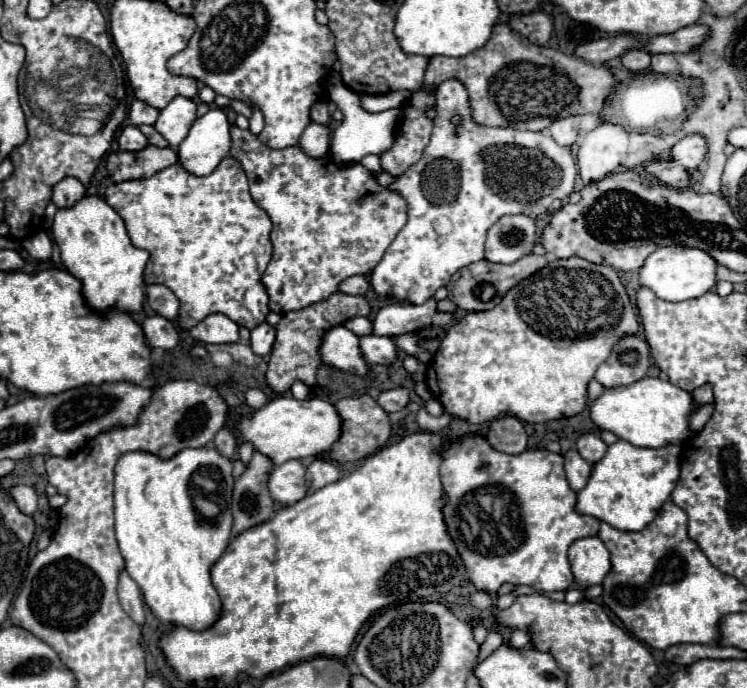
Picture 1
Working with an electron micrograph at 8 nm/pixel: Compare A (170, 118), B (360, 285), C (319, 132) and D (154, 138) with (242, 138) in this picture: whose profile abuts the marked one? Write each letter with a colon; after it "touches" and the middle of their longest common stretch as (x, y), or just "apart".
A: apart
B: touches (351, 276)
C: touches (309, 154)
D: apart

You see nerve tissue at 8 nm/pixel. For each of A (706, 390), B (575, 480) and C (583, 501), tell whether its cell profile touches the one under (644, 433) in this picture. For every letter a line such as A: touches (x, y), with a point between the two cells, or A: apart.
A: touches (693, 399)
B: apart
C: touches (649, 447)

